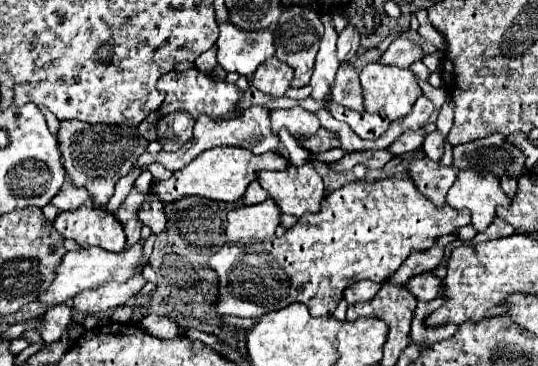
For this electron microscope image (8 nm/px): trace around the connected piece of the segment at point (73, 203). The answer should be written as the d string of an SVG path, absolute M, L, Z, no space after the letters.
M65 179L65 185L61 187L61 191L57 193L57 197L51 201L59 211L73 211L73 209L79 209L81 205L89 205L89 207L97 207L89 193L81 187L73 187L69 179Z

